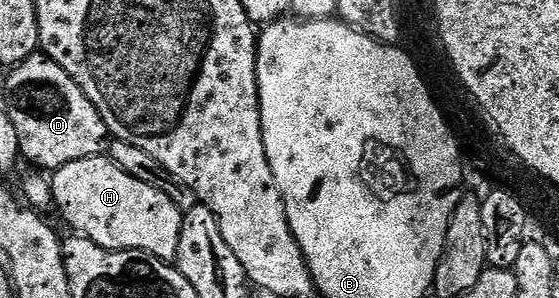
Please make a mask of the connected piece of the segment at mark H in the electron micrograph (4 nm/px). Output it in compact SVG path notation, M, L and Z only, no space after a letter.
M109 156L76 159L76 163L64 163L64 167L53 170L50 177L50 190L54 196L53 208L71 225L75 234L89 239L105 249L123 249L124 251L144 251L170 263L178 256L180 231L182 230L183 210L178 208L164 191L156 191L156 187L148 187L148 183L140 183L140 179L132 179L128 171L110 160Z

